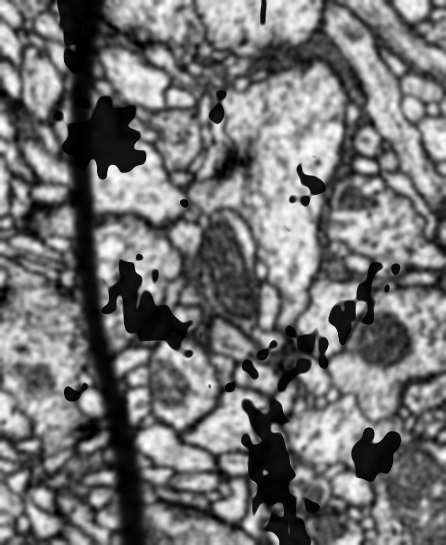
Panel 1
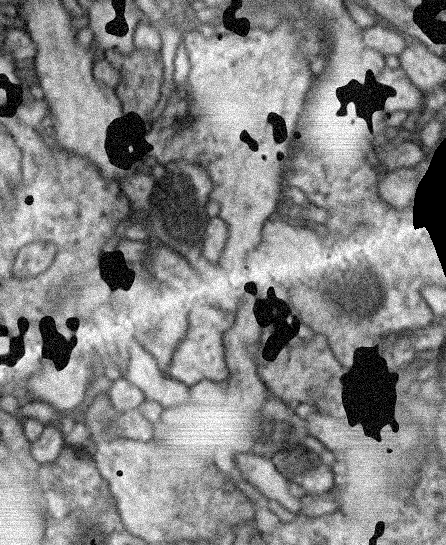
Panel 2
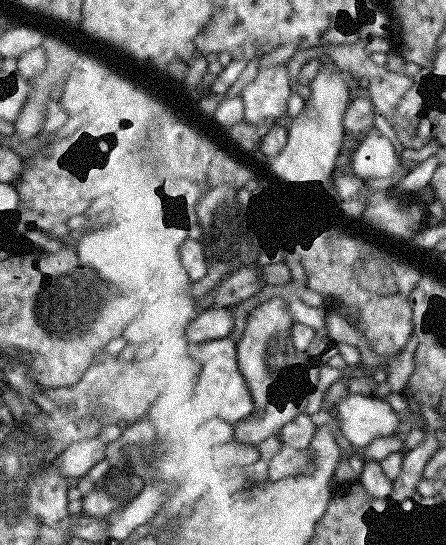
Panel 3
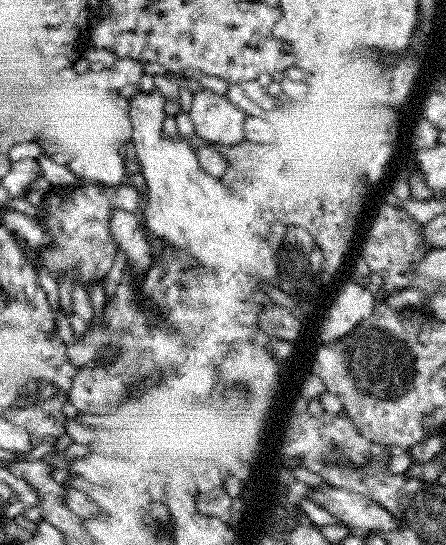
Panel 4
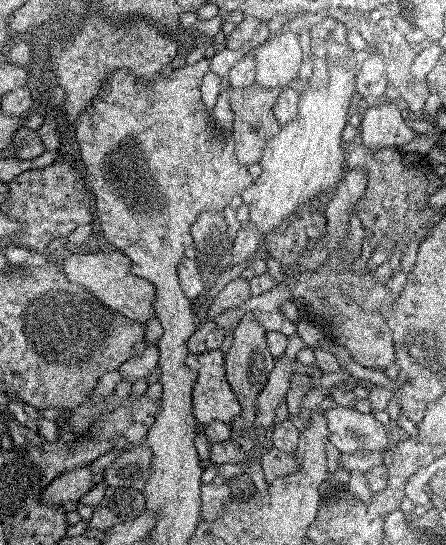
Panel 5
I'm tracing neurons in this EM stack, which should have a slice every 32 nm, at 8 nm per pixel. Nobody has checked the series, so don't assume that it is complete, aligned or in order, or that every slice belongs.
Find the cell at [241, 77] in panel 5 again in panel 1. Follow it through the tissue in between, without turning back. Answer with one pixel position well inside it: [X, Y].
[179, 99]

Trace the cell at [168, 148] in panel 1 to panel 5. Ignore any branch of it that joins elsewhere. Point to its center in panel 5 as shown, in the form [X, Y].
[254, 123]

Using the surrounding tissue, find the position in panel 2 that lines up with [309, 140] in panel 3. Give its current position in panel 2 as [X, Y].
[70, 74]

